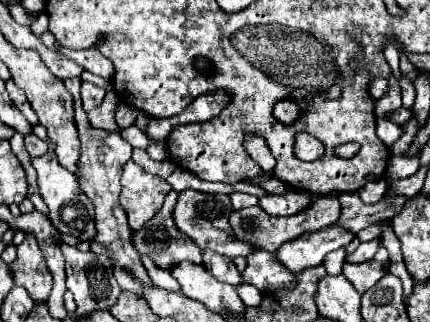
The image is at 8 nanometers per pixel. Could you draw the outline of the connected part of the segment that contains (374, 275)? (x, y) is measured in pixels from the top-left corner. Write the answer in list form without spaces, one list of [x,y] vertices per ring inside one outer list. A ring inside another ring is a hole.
[[[380,244],[378,252],[374,254],[372,260],[362,262],[362,264],[344,264],[342,274],[352,282],[352,286],[364,294],[368,288],[372,288],[386,272],[390,266],[390,258],[388,258],[388,250],[384,248],[384,244]]]

